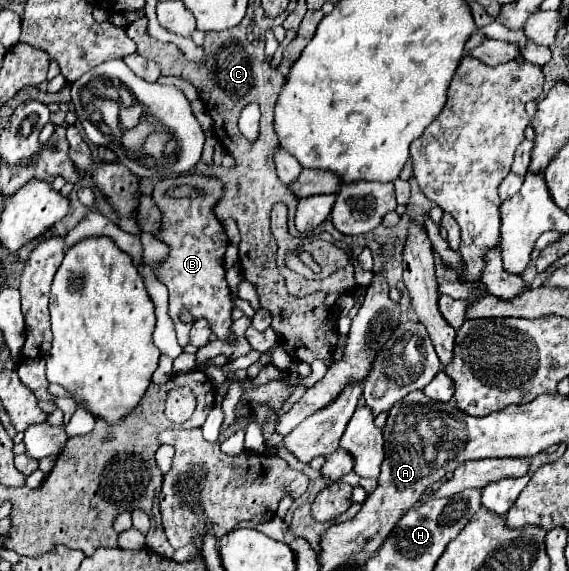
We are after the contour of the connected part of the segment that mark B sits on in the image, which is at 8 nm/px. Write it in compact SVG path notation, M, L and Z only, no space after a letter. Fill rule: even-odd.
M184 174L178 178L164 178L156 184L154 188L154 202L162 210L162 234L160 240L166 242L172 250L166 262L158 270L158 280L166 284L170 292L170 318L174 320L176 326L176 336L178 344L186 346L188 344L188 332L192 324L184 324L180 320L182 310L188 310L194 318L204 316L210 322L212 334L216 334L218 340L232 342L232 302L230 302L230 288L226 282L226 270L224 270L224 252L228 248L228 236L222 228L222 224L216 220L212 208L222 196L222 184L212 178L202 178L202 176L192 176ZM180 184L188 184L194 190L200 192L196 198L172 198L166 196L166 188L174 188Z

